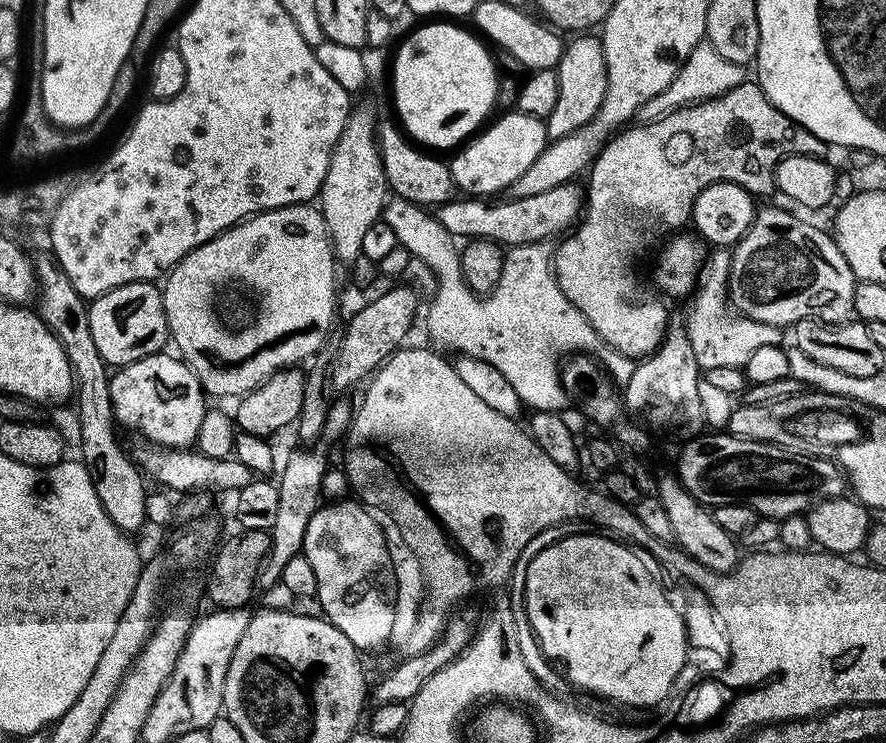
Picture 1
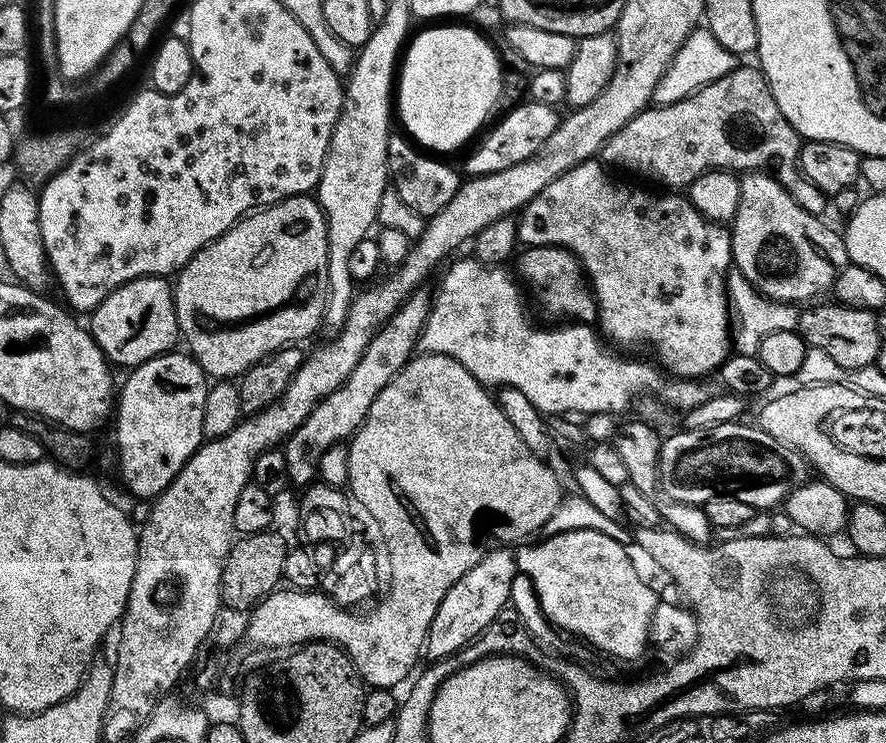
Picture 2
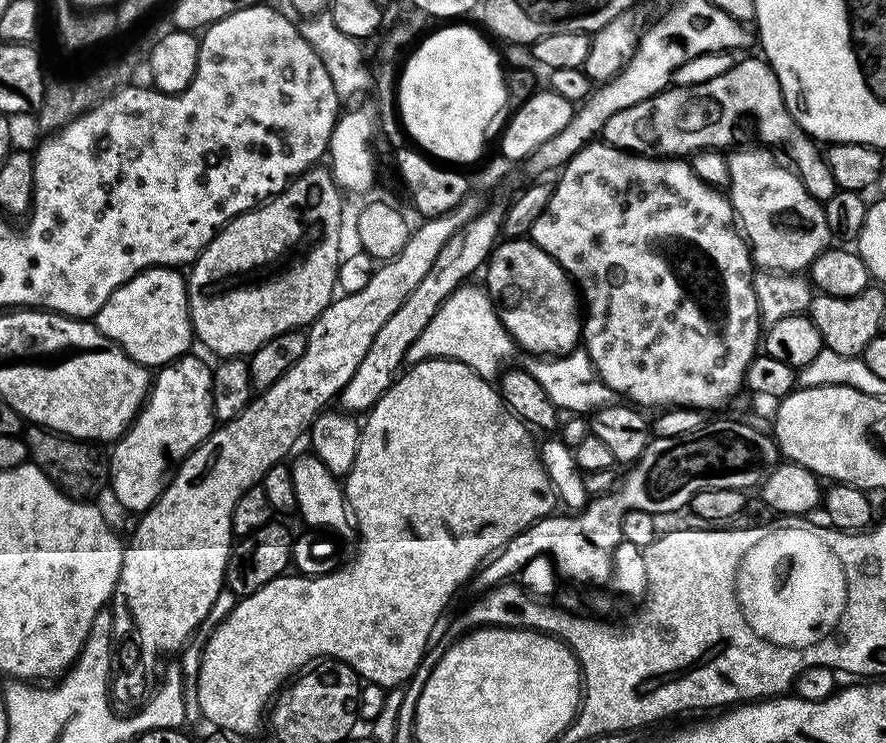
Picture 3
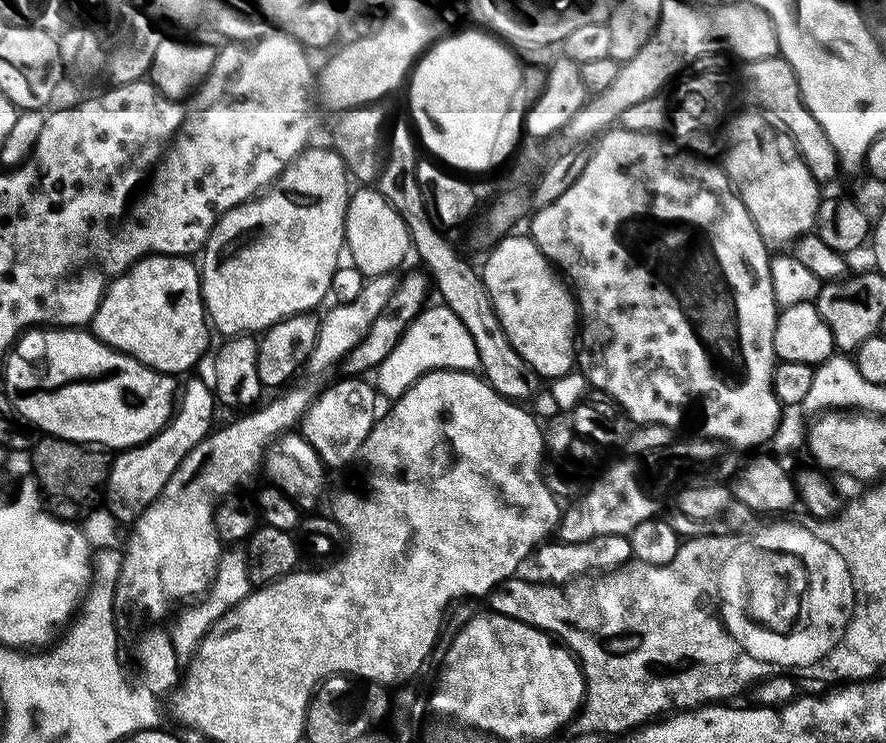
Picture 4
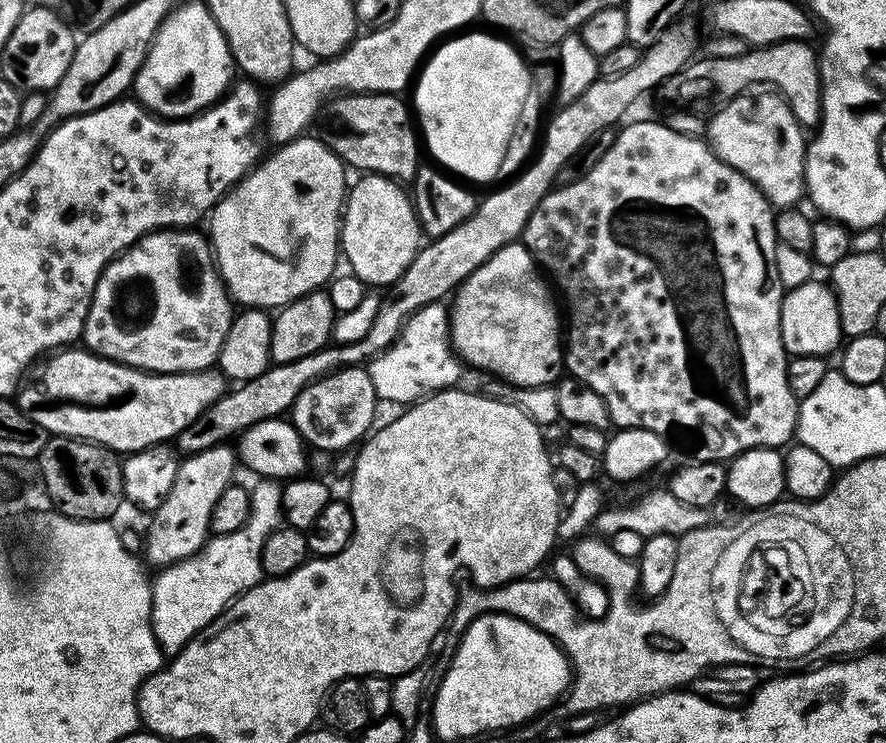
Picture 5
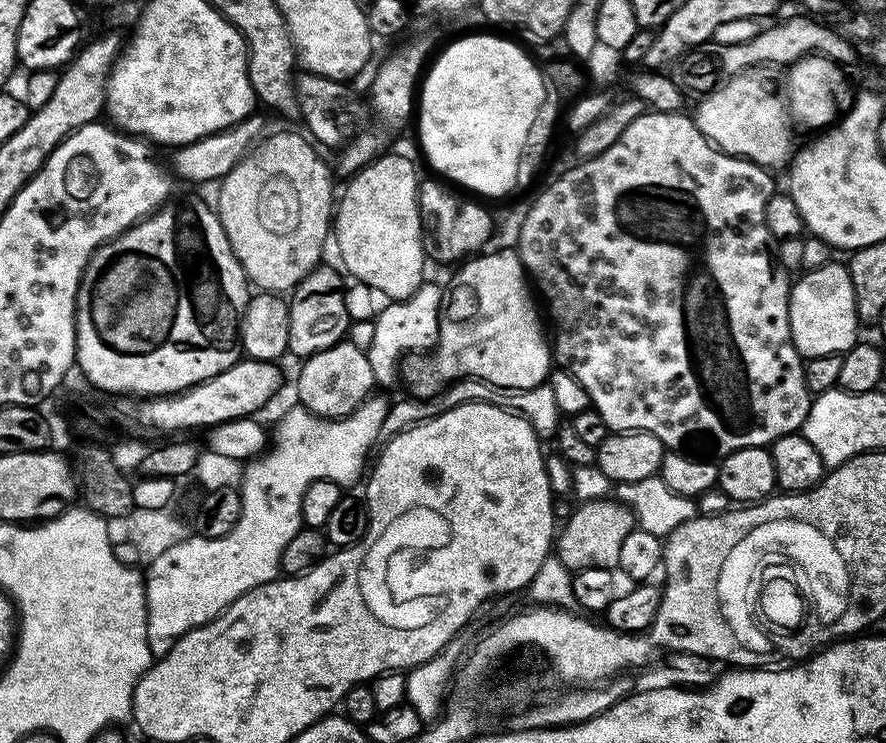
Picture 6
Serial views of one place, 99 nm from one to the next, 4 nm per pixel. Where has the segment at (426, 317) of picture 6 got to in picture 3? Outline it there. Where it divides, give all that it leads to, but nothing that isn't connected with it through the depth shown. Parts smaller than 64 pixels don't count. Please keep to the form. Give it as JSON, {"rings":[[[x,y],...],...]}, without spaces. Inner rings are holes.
{"rings":[[[487,291],[472,292],[468,300],[455,300],[447,307],[440,308],[438,314],[434,314],[430,326],[426,326],[426,330],[422,330],[422,334],[418,334],[418,338],[410,346],[407,359],[412,362],[457,360],[470,366],[470,370],[477,372],[483,380],[495,381],[501,375],[500,367],[512,356],[513,338],[505,330]]]}

